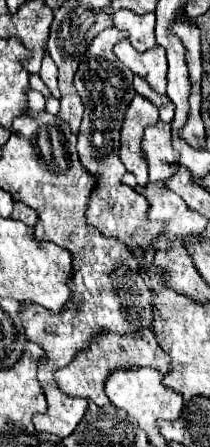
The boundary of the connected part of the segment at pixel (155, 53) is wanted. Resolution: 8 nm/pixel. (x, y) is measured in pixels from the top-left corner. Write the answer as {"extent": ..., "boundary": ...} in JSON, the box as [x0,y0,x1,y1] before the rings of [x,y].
{"extent":[113,40,167,94],"boundary":[[[121,40],[117,42],[117,46],[113,48],[113,52],[117,54],[117,58],[121,58],[121,62],[125,62],[125,66],[137,74],[143,76],[155,92],[165,94],[167,88],[167,56],[165,56],[165,48],[155,46],[147,52],[137,52],[129,40]]]}

